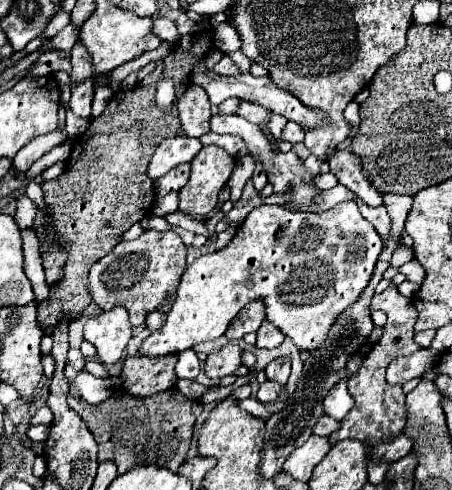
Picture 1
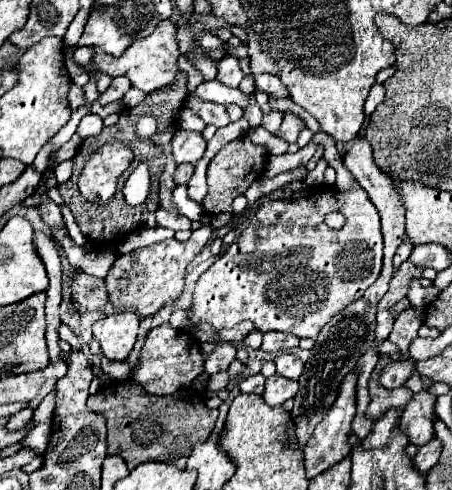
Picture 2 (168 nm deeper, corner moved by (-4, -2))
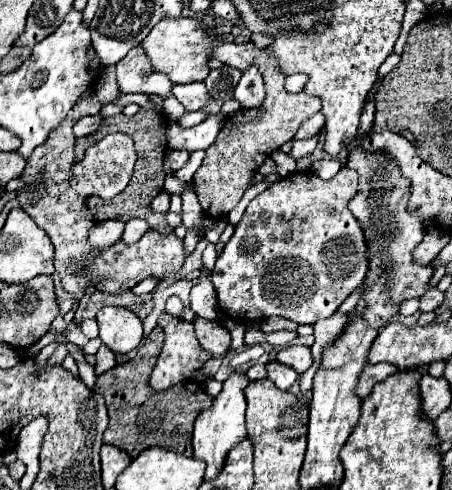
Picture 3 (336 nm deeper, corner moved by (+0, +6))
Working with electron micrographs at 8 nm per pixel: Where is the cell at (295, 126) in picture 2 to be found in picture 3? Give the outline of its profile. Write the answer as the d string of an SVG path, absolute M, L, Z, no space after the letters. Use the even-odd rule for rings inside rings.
M225 42L217 44L211 58L219 58L227 66L239 68L241 72L249 70L251 64L257 64L263 82L265 82L265 100L259 108L241 108L233 116L225 120L223 130L219 132L213 146L205 150L205 158L201 168L193 176L193 186L205 216L209 218L225 218L231 208L241 200L243 192L251 186L251 180L259 172L259 166L265 158L273 154L281 144L293 140L297 126L321 110L321 100L317 96L309 96L305 92L291 94L285 90L285 74L279 70L277 58L269 52L269 48L259 48L253 42L249 44L235 44Z

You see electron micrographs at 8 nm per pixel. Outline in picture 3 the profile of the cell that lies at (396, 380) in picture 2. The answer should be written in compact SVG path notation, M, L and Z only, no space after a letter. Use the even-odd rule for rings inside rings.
M387 362L367 364L361 370L361 376L359 376L359 382L357 382L357 396L365 398L377 382L385 380L389 374L395 374L395 372L397 372L397 368L393 364L387 364Z

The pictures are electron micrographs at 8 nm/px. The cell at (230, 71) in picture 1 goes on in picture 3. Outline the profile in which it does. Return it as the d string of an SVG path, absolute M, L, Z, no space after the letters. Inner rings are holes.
M225 66L221 70L211 70L211 74L205 78L205 86L209 90L211 100L229 98L229 94L239 84L239 78L241 78L241 72L231 66Z

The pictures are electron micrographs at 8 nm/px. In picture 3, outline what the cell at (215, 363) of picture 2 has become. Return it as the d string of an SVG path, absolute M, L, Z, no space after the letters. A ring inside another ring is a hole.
M195 318L193 324L195 324L197 340L207 352L211 352L213 356L221 356L229 350L229 342L231 342L229 332L223 326L219 326L215 320Z

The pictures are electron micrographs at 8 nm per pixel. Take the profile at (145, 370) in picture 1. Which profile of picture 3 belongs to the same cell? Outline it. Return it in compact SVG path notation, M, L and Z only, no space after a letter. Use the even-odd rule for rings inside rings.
M165 312L165 314L159 316L159 326L165 332L165 346L163 346L163 350L161 350L159 358L157 358L155 370L151 374L151 388L153 390L167 390L167 388L175 386L177 382L189 378L193 370L199 370L213 356L209 356L209 352L205 352L201 348L201 344L197 342L191 322L185 322L185 320L177 318L177 316L171 316L171 314Z

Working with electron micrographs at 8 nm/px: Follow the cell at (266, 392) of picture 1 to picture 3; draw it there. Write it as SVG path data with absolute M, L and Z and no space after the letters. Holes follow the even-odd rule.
M281 362L267 364L267 378L271 378L277 384L277 388L281 388L281 390L289 390L293 386L293 382L297 380L297 376L299 374L293 368L289 368Z

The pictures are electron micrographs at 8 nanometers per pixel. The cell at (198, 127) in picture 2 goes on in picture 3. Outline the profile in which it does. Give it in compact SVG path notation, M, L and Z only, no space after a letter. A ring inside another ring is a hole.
M169 96L163 100L163 112L169 120L179 120L185 114L185 108L173 96Z

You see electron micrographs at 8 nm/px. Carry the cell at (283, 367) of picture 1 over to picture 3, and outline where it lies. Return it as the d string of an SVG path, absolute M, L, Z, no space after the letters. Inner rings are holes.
M287 346L277 352L277 360L281 364L287 364L295 368L299 374L303 374L307 368L311 368L311 350L307 346Z

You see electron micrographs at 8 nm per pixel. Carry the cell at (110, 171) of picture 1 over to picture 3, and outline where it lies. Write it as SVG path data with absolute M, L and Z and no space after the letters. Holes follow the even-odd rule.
M139 110L135 116L125 116L125 114L117 114L117 116L111 116L111 118L105 118L101 128L91 134L91 136L85 136L85 138L77 138L75 142L75 160L81 160L85 156L85 150L89 146L93 146L93 142L97 140L103 140L107 134L111 132L125 132L127 136L133 138L135 142L135 150L137 150L137 164L135 164L135 176L133 180L129 182L129 186L117 196L117 198L111 198L111 200L101 200L101 198L91 198L87 204L89 204L89 210L93 212L93 216L101 222L101 220L121 220L121 222L127 222L131 218L141 218L141 220L147 220L151 228L155 228L157 232L165 234L165 232L171 232L173 228L167 224L167 218L165 214L157 214L151 210L151 200L163 192L163 180L165 180L165 170L163 170L163 158L165 158L165 152L167 152L167 136L165 136L165 130L167 130L169 122L167 122L167 116L165 114L159 114L155 110Z

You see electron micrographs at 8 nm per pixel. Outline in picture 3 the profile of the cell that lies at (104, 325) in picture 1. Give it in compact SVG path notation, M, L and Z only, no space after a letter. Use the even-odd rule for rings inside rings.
M105 306L97 314L99 338L115 354L127 354L139 346L143 338L141 320L127 308Z

